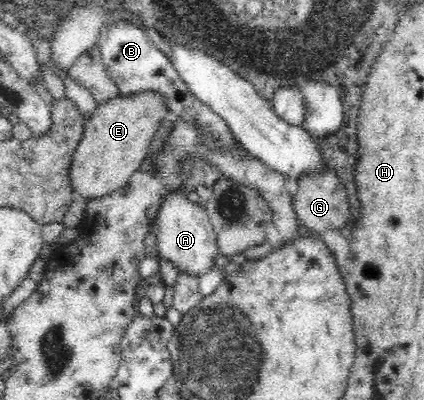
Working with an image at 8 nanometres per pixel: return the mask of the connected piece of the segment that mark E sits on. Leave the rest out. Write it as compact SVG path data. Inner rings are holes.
M155 90L121 93L98 103L88 117L82 138L77 146L71 164L72 188L79 194L99 198L127 184L131 175L147 158L155 134L163 120L170 117L165 95Z

